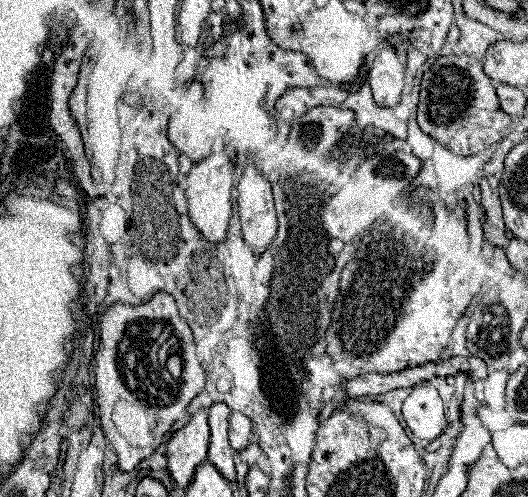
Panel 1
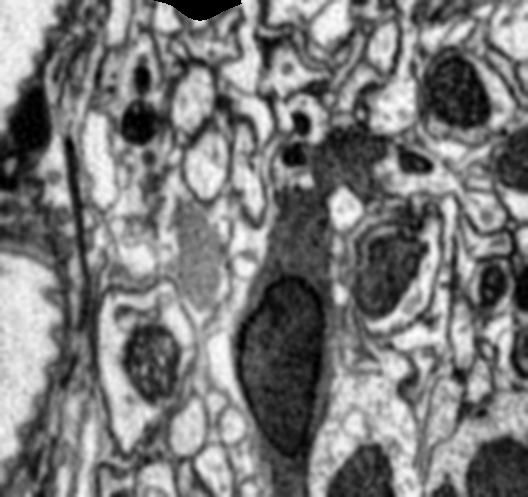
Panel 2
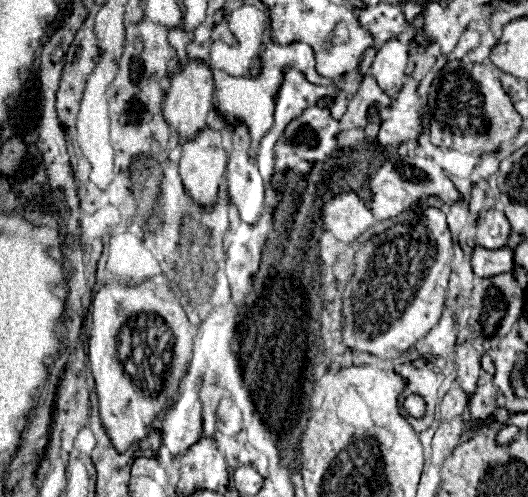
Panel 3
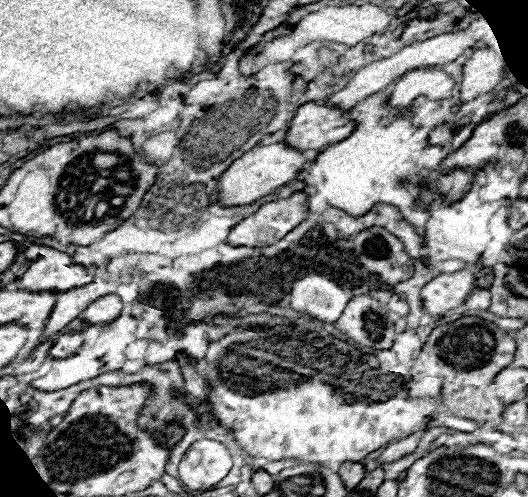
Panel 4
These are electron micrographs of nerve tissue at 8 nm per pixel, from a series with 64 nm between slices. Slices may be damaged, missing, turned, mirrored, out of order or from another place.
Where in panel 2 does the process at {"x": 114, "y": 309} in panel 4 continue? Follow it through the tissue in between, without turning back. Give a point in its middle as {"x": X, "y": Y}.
{"x": 231, "y": 427}

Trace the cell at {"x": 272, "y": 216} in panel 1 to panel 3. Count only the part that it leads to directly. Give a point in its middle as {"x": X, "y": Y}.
{"x": 243, "y": 177}

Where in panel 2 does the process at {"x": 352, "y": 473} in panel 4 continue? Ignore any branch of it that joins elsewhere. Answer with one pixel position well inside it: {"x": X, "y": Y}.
{"x": 482, "y": 248}

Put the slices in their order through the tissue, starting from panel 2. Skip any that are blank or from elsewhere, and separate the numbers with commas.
2, 3, 1, 4

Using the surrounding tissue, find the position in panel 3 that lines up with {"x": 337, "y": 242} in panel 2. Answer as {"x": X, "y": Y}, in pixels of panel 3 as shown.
{"x": 342, "y": 255}

